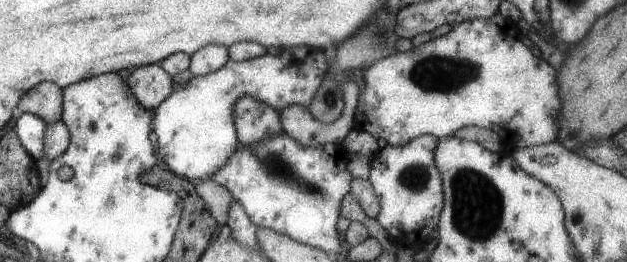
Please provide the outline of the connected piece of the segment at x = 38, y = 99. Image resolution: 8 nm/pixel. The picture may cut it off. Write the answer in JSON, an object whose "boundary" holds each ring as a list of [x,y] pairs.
{"boundary":[[[39,83],[28,89],[16,105],[19,111],[42,117],[47,124],[62,119],[62,89],[55,83]]]}

